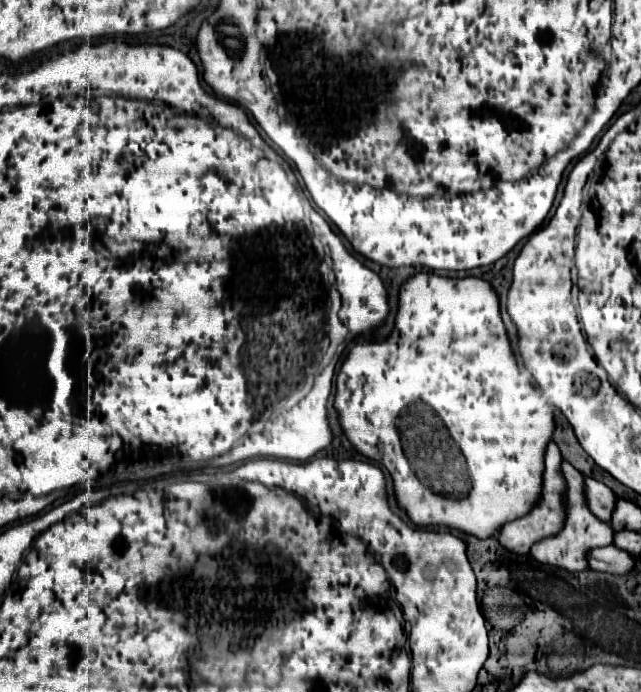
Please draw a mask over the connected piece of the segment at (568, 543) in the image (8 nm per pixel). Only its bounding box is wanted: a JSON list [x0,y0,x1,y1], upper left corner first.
[531,462,615,572]

